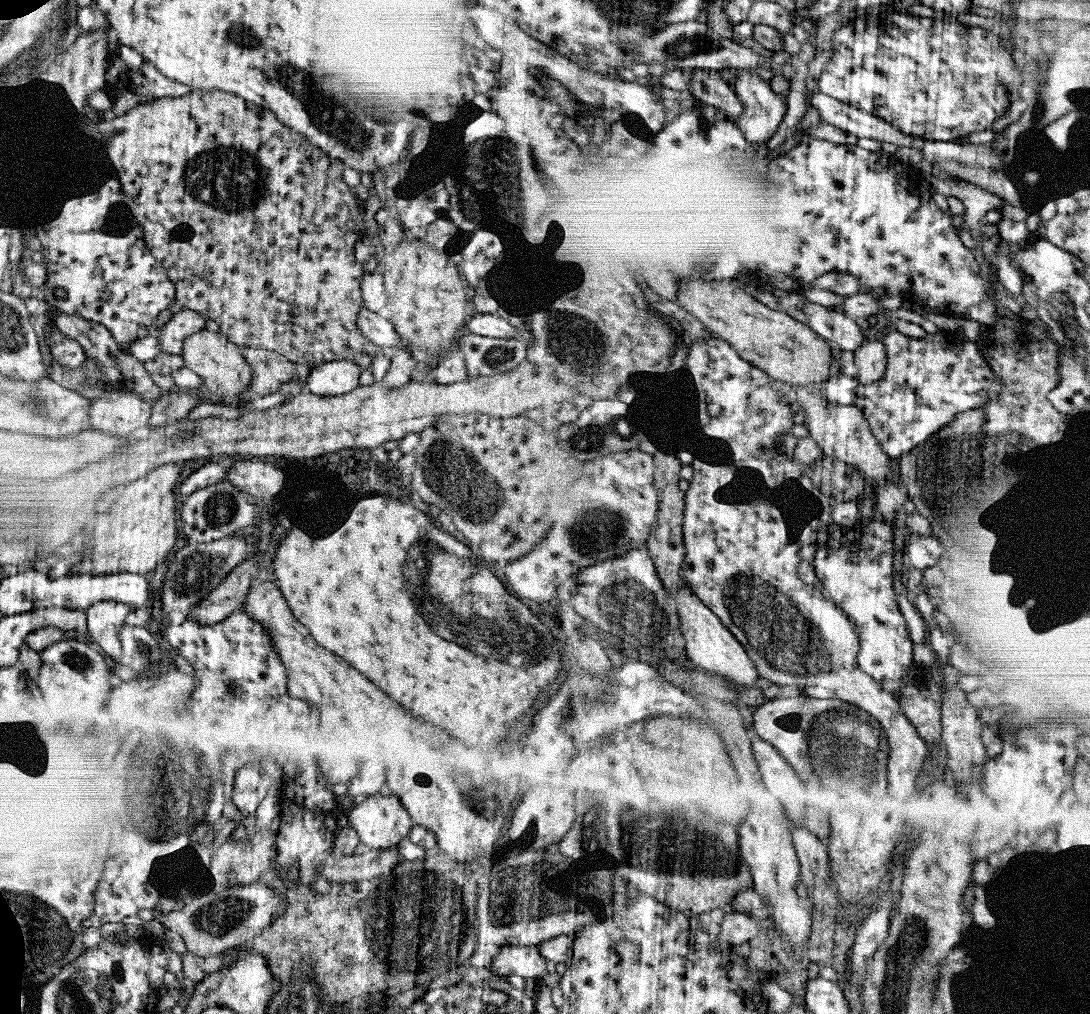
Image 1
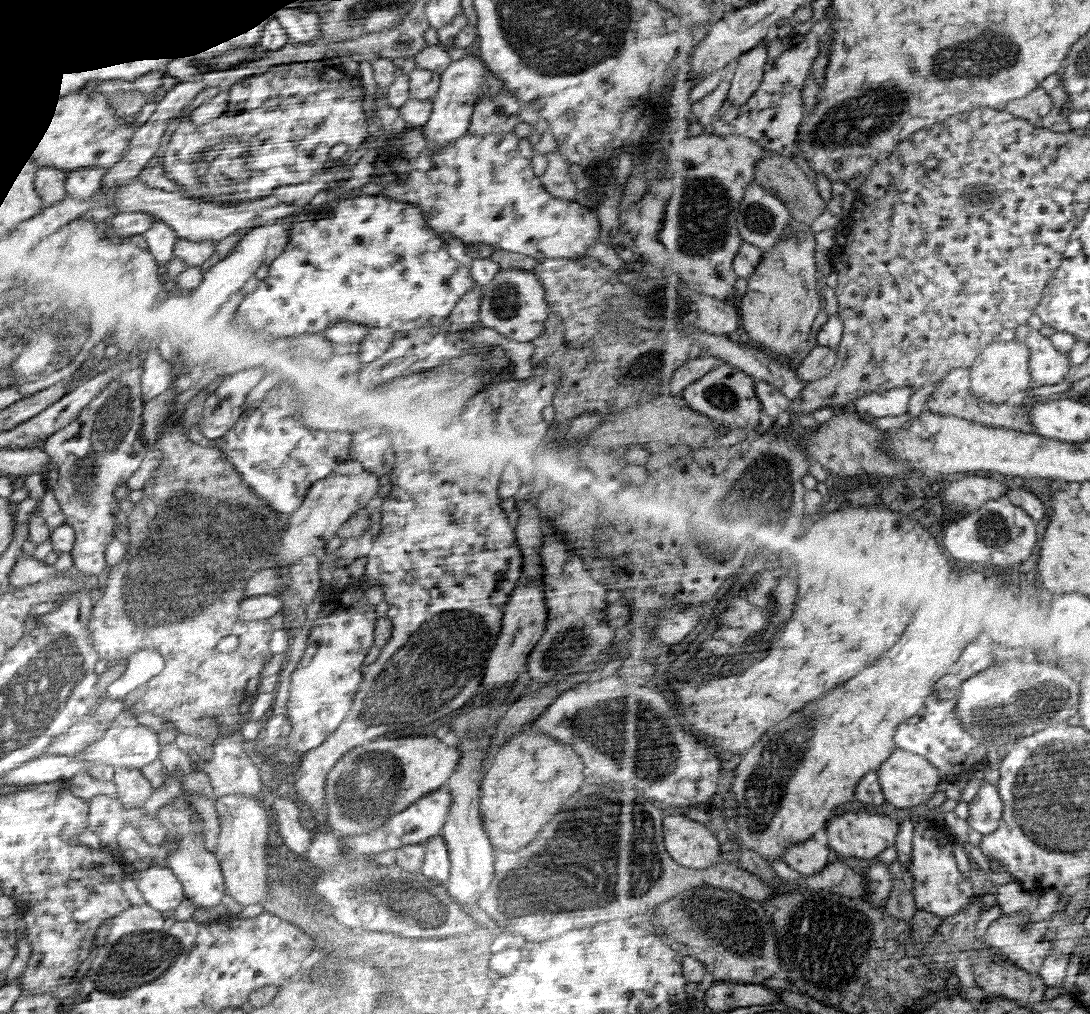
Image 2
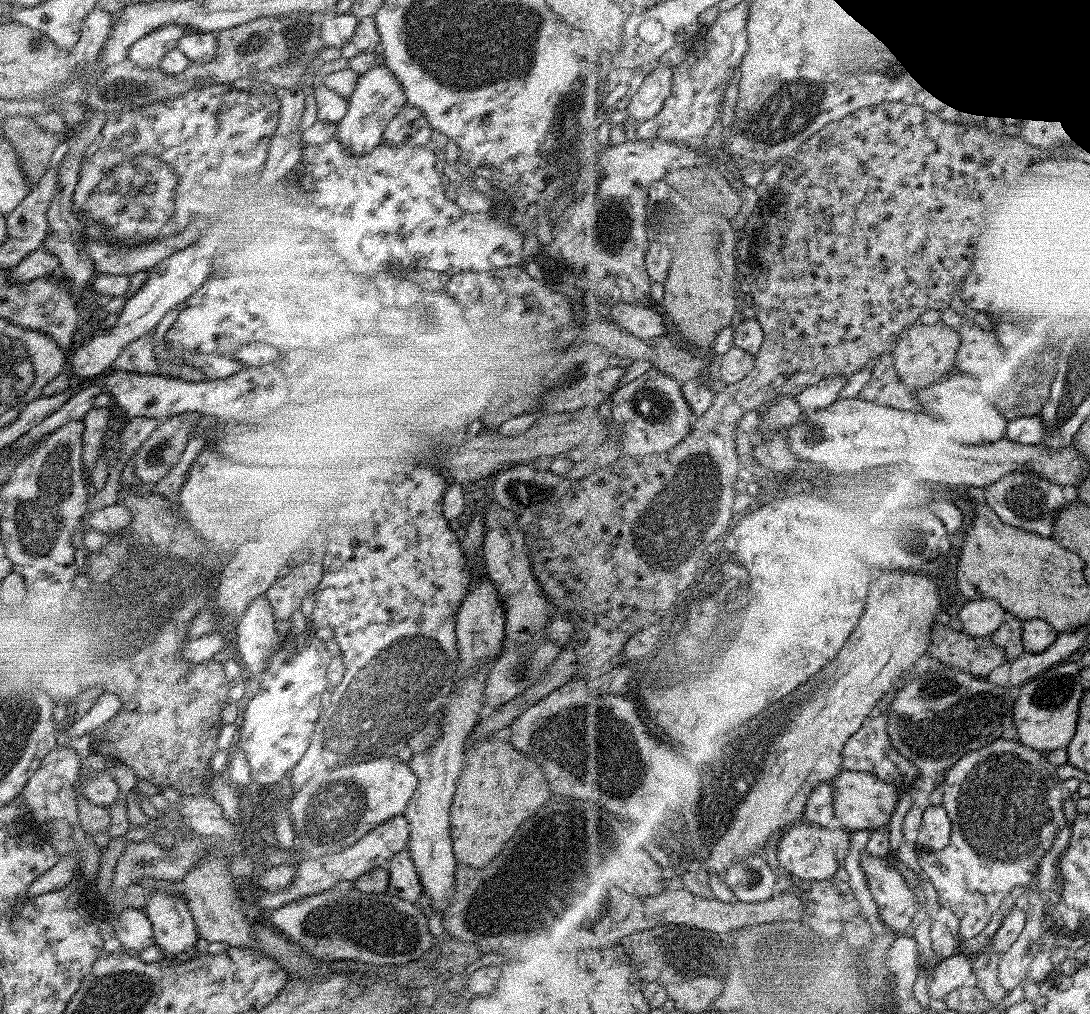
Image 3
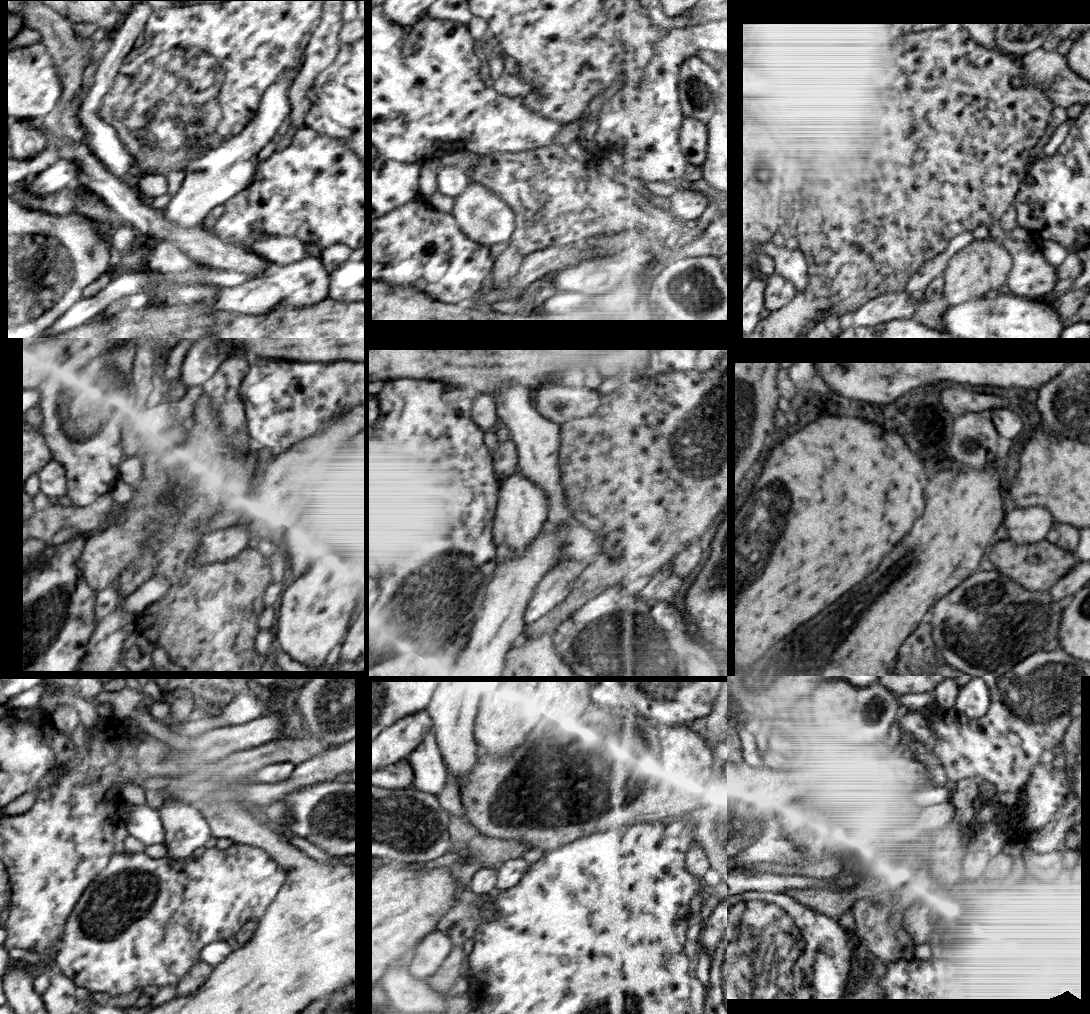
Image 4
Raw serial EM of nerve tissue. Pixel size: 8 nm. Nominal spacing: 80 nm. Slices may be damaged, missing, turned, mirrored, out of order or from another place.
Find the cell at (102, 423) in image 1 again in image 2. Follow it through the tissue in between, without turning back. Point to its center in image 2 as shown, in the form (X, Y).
(1068, 420)

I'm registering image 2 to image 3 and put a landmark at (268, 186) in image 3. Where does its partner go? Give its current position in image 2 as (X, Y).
(355, 161)

